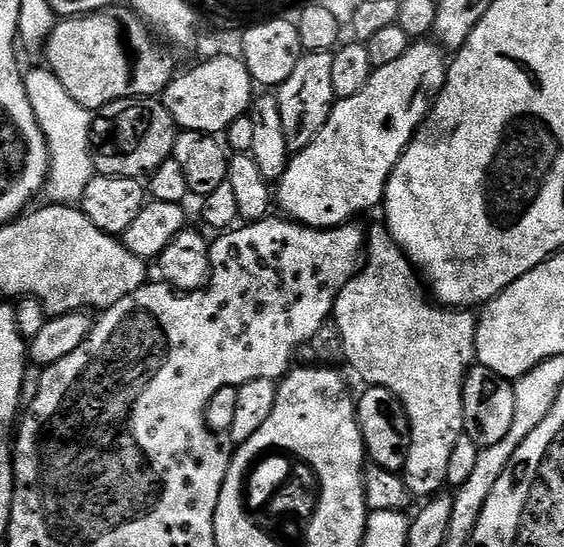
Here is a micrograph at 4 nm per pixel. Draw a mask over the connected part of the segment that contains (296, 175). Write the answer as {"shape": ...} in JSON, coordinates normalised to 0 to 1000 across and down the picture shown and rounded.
{"shape":[[[739,73],[727,82],[707,110],[661,130],[658,146],[644,154],[644,168],[592,185],[580,227],[566,234],[559,256],[544,271],[525,276],[514,287],[512,305],[488,335],[488,377],[514,406],[550,413],[560,420],[585,420],[628,404],[631,391],[647,391],[677,375],[683,346],[700,300],[720,271],[732,261],[732,245],[754,225],[761,203],[782,163],[789,159],[793,99],[773,75]]]}

